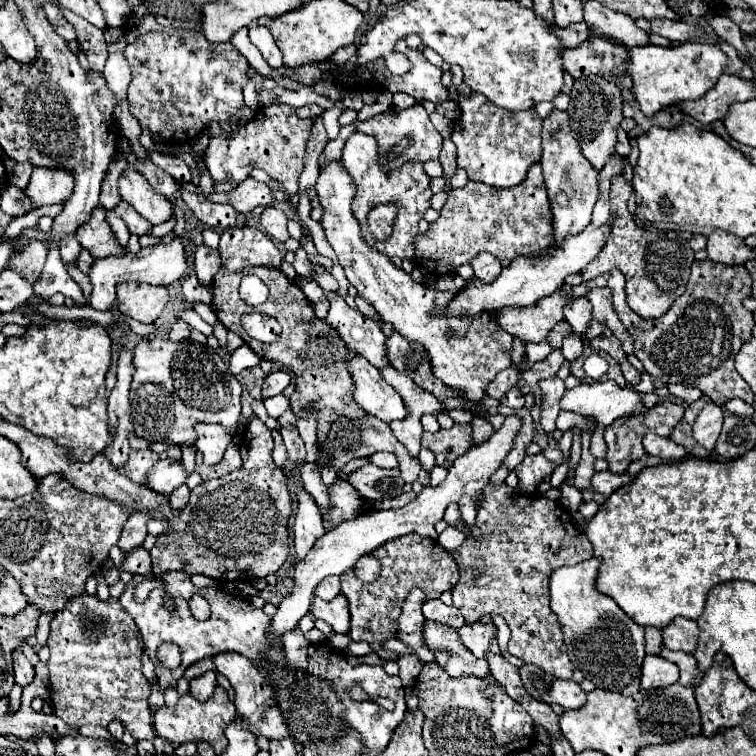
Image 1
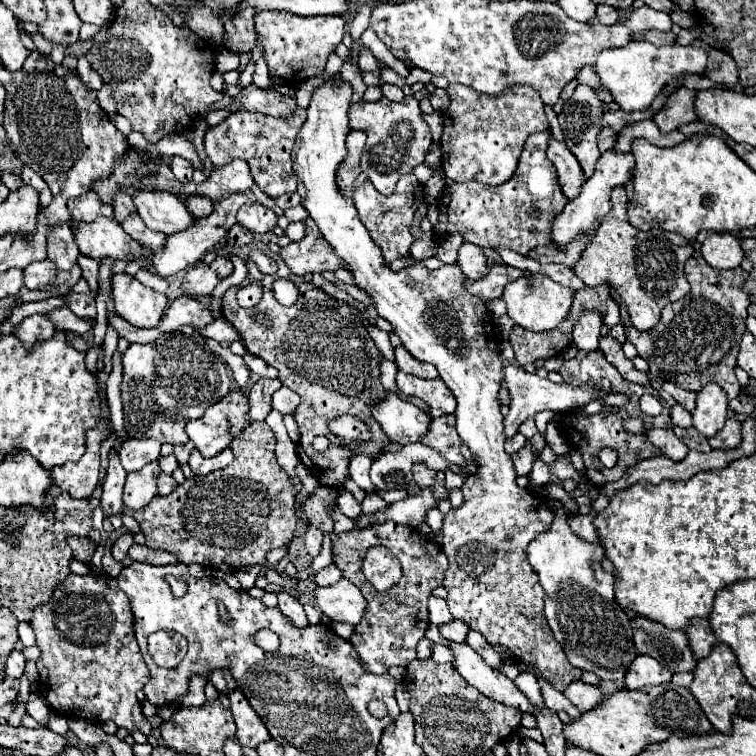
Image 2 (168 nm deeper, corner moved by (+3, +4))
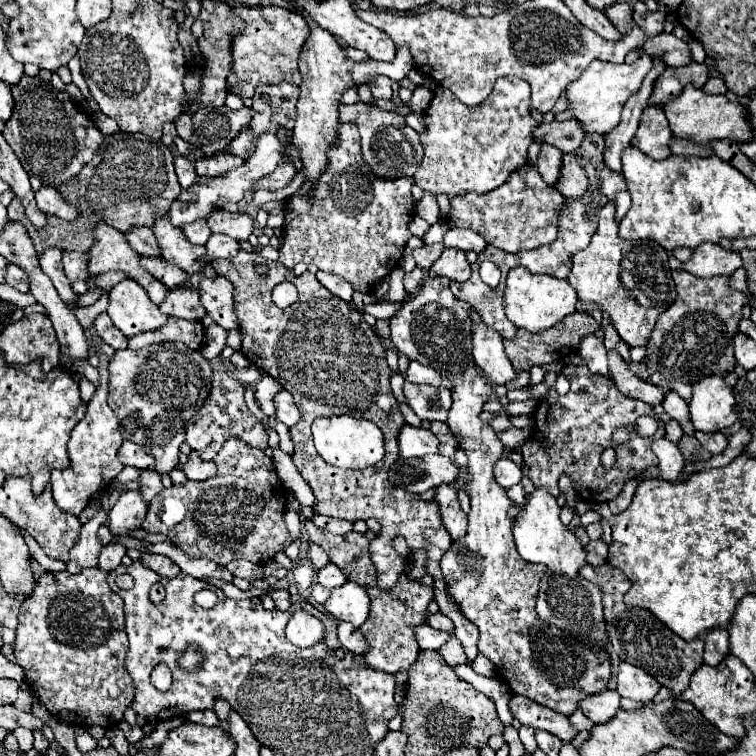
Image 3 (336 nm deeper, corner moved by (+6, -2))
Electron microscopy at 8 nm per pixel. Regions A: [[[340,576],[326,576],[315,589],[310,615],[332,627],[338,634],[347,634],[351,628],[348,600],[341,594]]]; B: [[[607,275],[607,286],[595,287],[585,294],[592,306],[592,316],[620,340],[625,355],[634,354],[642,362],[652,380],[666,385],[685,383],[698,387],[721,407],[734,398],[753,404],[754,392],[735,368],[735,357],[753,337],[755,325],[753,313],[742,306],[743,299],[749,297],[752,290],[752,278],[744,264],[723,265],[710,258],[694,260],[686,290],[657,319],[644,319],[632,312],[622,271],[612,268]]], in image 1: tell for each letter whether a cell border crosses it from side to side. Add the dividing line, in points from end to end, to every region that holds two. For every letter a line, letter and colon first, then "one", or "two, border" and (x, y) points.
A: two, border (340, 594), (329, 600), (323, 600), (315, 596)
B: two, border (607, 286), (612, 297), (612, 309), (630, 335), (634, 353)

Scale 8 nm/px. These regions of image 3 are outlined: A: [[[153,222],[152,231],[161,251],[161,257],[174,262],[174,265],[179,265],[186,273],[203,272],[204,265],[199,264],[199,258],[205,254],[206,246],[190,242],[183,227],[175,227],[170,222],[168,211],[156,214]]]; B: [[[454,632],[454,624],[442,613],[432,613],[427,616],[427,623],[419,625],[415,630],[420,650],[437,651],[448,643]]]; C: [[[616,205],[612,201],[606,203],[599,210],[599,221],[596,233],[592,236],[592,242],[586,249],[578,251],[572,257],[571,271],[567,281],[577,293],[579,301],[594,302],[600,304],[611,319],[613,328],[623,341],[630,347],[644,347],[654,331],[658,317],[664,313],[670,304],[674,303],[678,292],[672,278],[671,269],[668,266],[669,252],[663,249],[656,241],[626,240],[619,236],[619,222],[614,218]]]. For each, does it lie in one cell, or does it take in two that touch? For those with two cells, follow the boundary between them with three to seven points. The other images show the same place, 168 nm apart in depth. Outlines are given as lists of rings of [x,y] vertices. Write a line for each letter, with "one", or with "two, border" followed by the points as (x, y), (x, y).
A: one
B: two, border (426, 623), (439, 628), (452, 634)
C: one

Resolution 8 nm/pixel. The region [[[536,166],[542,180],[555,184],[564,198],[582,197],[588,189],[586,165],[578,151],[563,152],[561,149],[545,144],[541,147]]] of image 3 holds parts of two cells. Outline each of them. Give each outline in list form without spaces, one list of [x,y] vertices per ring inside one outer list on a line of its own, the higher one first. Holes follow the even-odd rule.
[[[545,144],[541,147],[536,162],[536,166],[542,180],[548,184],[558,184],[562,176],[562,159],[564,152],[561,149]]]
[[[578,151],[565,152],[562,159],[562,176],[555,184],[564,198],[582,197],[588,189],[586,165]]]

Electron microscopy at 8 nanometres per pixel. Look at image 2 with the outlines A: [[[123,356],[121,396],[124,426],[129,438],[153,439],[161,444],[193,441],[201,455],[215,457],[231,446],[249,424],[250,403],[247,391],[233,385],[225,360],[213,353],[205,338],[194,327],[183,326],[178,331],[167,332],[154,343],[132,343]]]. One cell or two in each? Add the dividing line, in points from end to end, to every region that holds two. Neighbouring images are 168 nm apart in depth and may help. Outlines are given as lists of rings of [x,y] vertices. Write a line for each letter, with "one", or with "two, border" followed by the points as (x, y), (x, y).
A: two, border (233, 385), (223, 398), (211, 404), (199, 417), (190, 420), (184, 426), (190, 440)

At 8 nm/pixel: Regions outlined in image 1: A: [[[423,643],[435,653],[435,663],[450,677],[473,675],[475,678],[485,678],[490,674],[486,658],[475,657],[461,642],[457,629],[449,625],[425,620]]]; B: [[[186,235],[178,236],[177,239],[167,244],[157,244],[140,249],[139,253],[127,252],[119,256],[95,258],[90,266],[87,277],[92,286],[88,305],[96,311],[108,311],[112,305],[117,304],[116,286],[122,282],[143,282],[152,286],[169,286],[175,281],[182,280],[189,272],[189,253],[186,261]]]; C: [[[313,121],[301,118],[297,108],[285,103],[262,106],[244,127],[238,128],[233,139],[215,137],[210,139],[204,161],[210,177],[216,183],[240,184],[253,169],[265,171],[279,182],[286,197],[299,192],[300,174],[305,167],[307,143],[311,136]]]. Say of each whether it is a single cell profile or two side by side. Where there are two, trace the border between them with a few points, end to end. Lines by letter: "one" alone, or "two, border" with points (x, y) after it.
A: one
B: one
C: one

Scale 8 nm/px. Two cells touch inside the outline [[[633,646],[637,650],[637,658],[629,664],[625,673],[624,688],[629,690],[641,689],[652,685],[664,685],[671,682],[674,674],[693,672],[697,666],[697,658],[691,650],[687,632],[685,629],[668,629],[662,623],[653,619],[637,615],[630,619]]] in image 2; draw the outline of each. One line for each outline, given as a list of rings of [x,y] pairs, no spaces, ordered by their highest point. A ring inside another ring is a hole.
[[[637,615],[630,619],[633,646],[640,655],[650,655],[673,674],[693,672],[697,658],[685,629],[668,629],[662,623]]]
[[[638,654],[625,673],[624,688],[636,690],[652,685],[664,685],[671,682],[673,675],[652,656]]]

